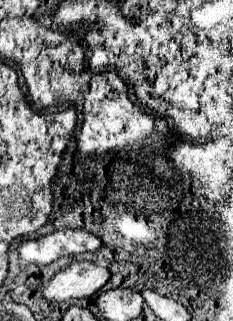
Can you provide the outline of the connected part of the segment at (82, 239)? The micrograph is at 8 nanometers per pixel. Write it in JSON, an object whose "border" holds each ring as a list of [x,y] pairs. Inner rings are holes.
{"border":[[[56,230],[42,238],[30,238],[20,244],[18,254],[24,264],[44,266],[62,256],[74,256],[82,252],[96,252],[104,244],[98,236],[86,230]]]}

